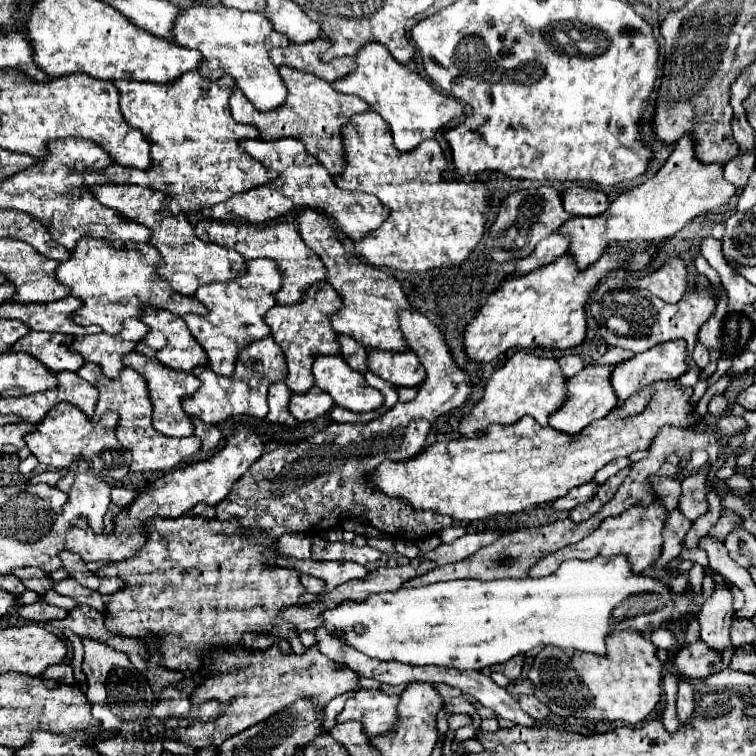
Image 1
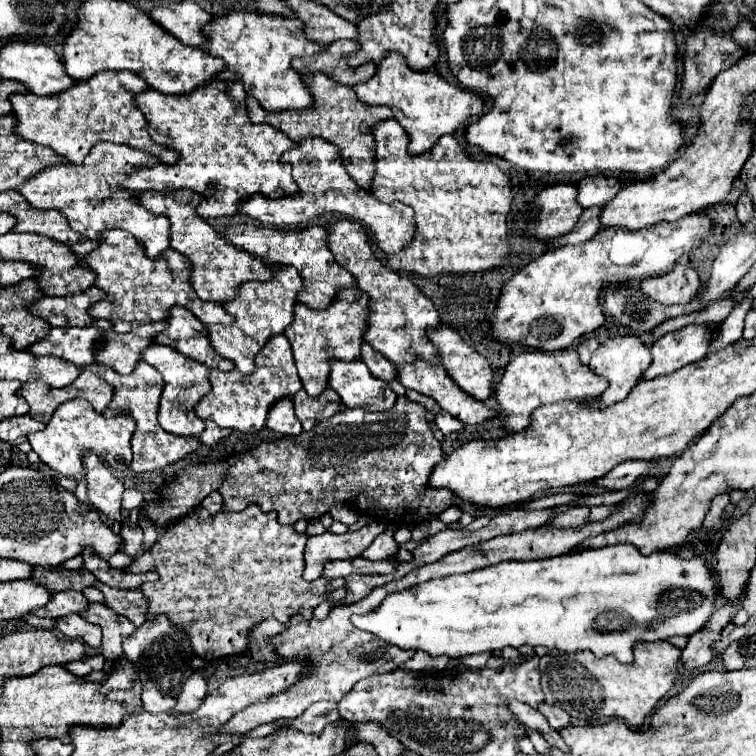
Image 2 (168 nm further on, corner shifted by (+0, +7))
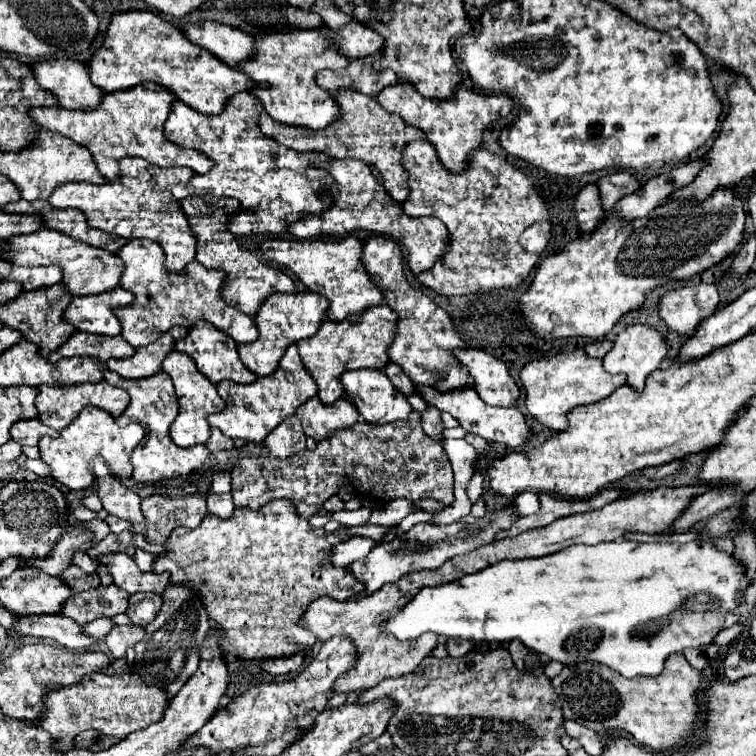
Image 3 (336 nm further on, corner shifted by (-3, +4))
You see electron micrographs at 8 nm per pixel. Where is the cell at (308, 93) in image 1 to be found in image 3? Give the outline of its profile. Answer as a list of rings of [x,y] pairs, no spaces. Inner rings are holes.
[[[343,89],[339,93],[335,93],[335,101],[341,107],[341,119],[335,121],[335,125],[329,125],[329,129],[321,129],[321,131],[309,131],[309,129],[295,129],[295,127],[287,127],[287,125],[279,125],[277,121],[273,121],[267,113],[261,115],[259,119],[259,127],[267,137],[273,137],[277,143],[295,149],[299,153],[303,151],[319,151],[325,153],[333,159],[359,159],[365,161],[379,177],[379,181],[383,183],[383,187],[387,189],[387,193],[391,193],[391,197],[399,203],[407,201],[409,197],[409,185],[407,185],[407,171],[403,169],[403,147],[409,141],[415,139],[425,139],[425,133],[421,129],[415,129],[411,125],[407,125],[399,115],[391,115],[387,113],[371,95],[363,95],[355,89]]]

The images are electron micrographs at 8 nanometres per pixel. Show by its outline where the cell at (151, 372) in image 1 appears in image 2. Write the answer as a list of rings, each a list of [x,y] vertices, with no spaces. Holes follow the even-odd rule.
[[[150,344],[142,352],[142,360],[154,366],[164,378],[164,390],[162,390],[160,408],[158,408],[160,426],[166,432],[176,436],[198,436],[204,430],[204,422],[196,416],[194,406],[210,390],[208,368],[200,366],[200,362],[192,362],[190,358],[184,358],[182,354],[176,354],[176,350],[172,350],[170,346],[160,346],[160,344]]]

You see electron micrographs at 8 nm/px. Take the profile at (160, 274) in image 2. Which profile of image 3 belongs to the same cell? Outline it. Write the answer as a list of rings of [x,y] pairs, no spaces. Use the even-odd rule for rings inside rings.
[[[139,239],[129,241],[117,255],[125,263],[121,287],[129,289],[135,295],[135,301],[129,305],[127,313],[125,313],[127,306],[115,309],[115,315],[123,327],[123,339],[129,345],[145,347],[157,341],[171,327],[175,325],[193,327],[197,321],[213,323],[217,329],[233,337],[239,345],[253,343],[255,337],[259,337],[255,319],[245,313],[239,313],[239,309],[229,307],[223,301],[221,287],[227,279],[223,271],[205,269],[199,261],[193,261],[193,265],[187,265],[185,275],[167,273],[165,253],[163,249],[159,249],[159,245],[155,245],[155,241],[139,241]]]

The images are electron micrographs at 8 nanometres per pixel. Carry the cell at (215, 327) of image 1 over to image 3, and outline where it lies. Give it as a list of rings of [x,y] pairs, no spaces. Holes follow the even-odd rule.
[[[297,293],[297,295],[275,295],[269,297],[255,315],[259,327],[259,339],[251,345],[239,345],[239,357],[243,365],[259,377],[271,375],[279,367],[279,359],[285,355],[291,343],[307,339],[317,333],[325,315],[327,315],[329,301],[323,295],[315,293]]]

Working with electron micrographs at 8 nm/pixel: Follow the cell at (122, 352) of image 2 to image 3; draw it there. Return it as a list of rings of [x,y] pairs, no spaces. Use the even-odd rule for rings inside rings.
[[[175,327],[171,333],[165,333],[155,341],[155,345],[147,345],[147,349],[137,349],[137,353],[129,359],[109,359],[107,367],[121,377],[127,379],[145,379],[161,371],[161,363],[175,349],[175,343],[187,335],[185,327]]]

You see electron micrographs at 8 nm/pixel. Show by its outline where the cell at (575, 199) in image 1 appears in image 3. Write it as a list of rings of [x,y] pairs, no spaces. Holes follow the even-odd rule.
[[[629,171],[609,173],[609,175],[605,175],[603,179],[599,179],[597,185],[599,185],[599,189],[601,189],[601,201],[603,201],[603,209],[605,209],[607,213],[615,207],[615,203],[617,203],[619,199],[623,199],[625,195],[635,193],[635,191],[641,187],[639,179],[637,179],[633,173],[629,173]]]

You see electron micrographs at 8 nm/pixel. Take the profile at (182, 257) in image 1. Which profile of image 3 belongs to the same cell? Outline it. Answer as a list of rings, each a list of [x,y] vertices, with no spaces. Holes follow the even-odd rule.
[[[231,197],[221,198],[221,206],[218,207],[218,210],[223,207],[223,221],[221,221],[221,217],[213,217],[213,215],[209,213],[209,203],[205,203],[205,201],[201,201],[199,207],[197,207],[197,203],[195,203],[193,199],[191,199],[191,201],[183,201],[183,205],[185,205],[185,207],[189,205],[189,215],[191,215],[189,219],[193,221],[193,229],[195,229],[195,235],[197,235],[197,239],[199,239],[199,243],[197,243],[197,261],[199,261],[201,265],[205,265],[207,269],[223,269],[223,271],[227,273],[227,281],[225,281],[225,285],[223,285],[223,299],[225,299],[229,305],[237,307],[237,309],[243,311],[245,315],[257,315],[259,305],[261,305],[269,295],[273,295],[273,293],[297,293],[295,281],[293,281],[285,271],[275,269],[275,267],[263,263],[261,259],[257,259],[257,257],[255,257],[247,247],[243,247],[243,245],[237,241],[237,237],[227,229],[229,217],[225,217],[225,206],[229,205],[229,212],[232,212],[232,215],[239,213],[241,203],[239,203],[237,199]]]

